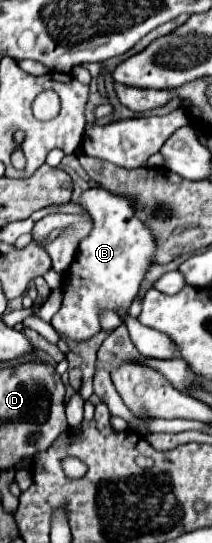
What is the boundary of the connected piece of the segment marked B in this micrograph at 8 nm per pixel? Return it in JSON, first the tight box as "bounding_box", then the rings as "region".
{"bounding_box":[50,187,180,359],"region":[[[98,187],[86,189],[80,195],[78,205],[92,213],[94,229],[90,237],[86,237],[84,243],[80,243],[72,265],[62,275],[64,301],[60,311],[50,321],[52,327],[62,337],[68,337],[72,341],[84,341],[100,333],[102,311],[124,311],[124,325],[128,327],[132,343],[142,355],[154,359],[178,357],[180,353],[176,353],[176,347],[172,345],[172,339],[168,335],[144,327],[128,311],[140,289],[140,283],[144,281],[144,275],[154,265],[158,249],[156,237],[152,237],[152,229],[148,229],[148,225],[144,225],[144,221],[138,219],[138,203],[132,201],[130,195],[118,195]]]}

